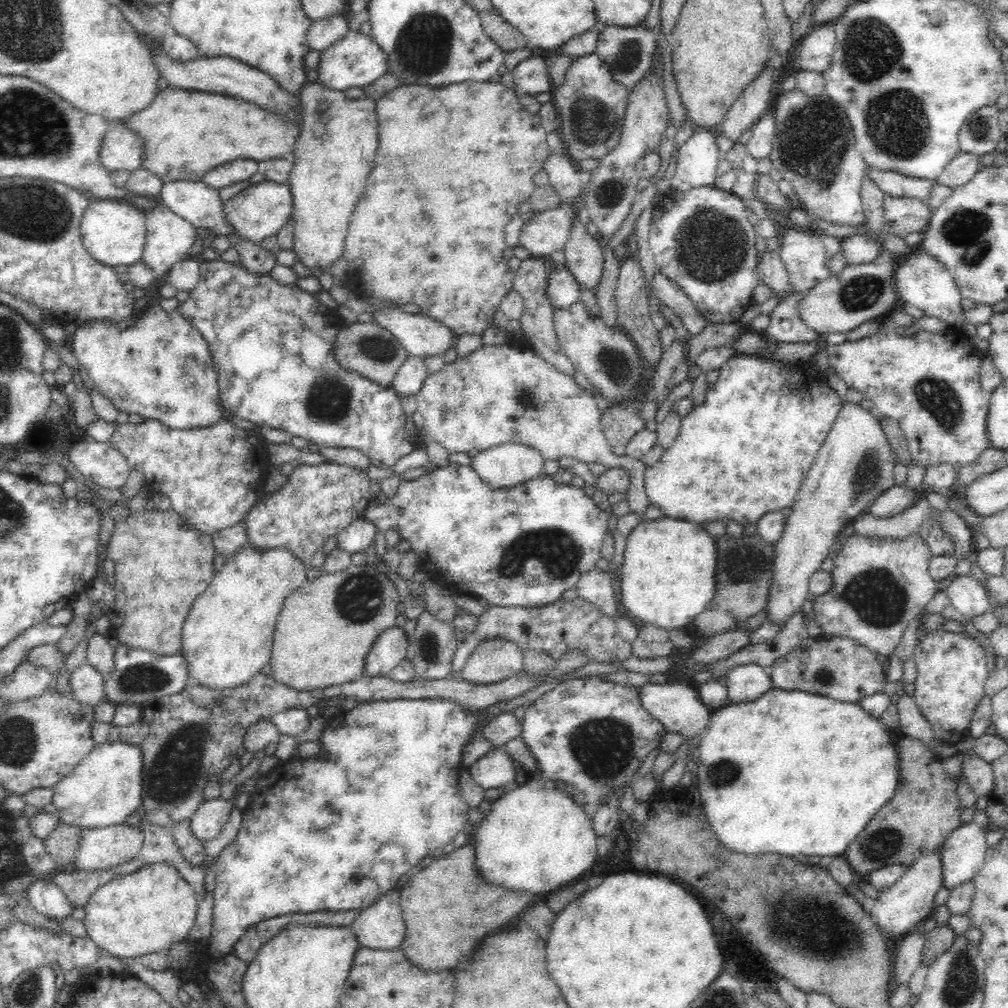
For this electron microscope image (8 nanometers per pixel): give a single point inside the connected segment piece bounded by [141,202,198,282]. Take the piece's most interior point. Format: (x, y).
(169, 238)

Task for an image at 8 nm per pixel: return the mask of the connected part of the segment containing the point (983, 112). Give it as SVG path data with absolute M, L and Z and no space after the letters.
M995 105L972 112L958 133L959 151L973 153L978 157L996 152L998 142L1004 135L999 128L999 112Z

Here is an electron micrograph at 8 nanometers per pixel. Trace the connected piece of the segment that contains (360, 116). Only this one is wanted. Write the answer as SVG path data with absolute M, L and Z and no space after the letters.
M306 82L299 93L304 107L302 130L295 143L296 158L289 174L290 192L292 193L293 217L295 225L294 240L291 250L298 262L307 267L308 275L318 278L335 262L343 257L345 238L350 218L356 202L361 197L379 146L379 129L376 119L376 100L360 98L347 99L342 92L323 88L317 82Z

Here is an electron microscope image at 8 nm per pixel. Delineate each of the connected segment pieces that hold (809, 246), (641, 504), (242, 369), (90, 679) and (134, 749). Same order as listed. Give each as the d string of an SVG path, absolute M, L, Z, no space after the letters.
M788 228L779 240L780 258L789 274L793 292L809 291L826 280L829 257L821 240L812 231Z
M509 340L504 344L494 344L494 346L488 346L482 344L480 349L476 349L466 357L458 357L454 362L445 364L442 370L438 372L429 373L426 376L426 380L422 382L420 390L415 394L416 408L423 416L424 431L430 435L440 446L443 446L449 453L467 453L469 450L479 450L482 452L487 448L498 446L506 443L520 443L526 446L536 449L544 460L560 460L562 457L567 456L580 462L586 462L587 464L603 464L606 467L618 467L623 468L630 477L630 486L625 494L625 499L629 502L629 507L632 512L637 512L640 516L645 516L646 508L648 508L648 497L645 491L645 465L641 460L636 460L630 455L614 455L610 445L604 436L601 429L601 414L596 406L596 401L592 395L586 393L579 385L568 375L563 375L558 372L556 368L553 368L546 360L542 359L542 356L538 354L538 351L533 346L528 344L509 344Z
M220 258L201 262L200 272L201 277L197 285L189 291L189 297L185 301L180 302L177 310L204 337L214 364L214 371L216 371L218 396L221 404L227 408L228 412L238 416L238 418L252 422L257 429L266 424L269 428L287 430L290 436L306 438L308 443L322 447L358 449L358 451L370 459L371 465L381 468L393 468L398 459L404 458L404 456L409 455L416 447L420 446L414 435L406 429L406 420L409 415L404 412L400 396L391 386L380 386L359 375L356 371L348 371L338 365L334 357L334 340L336 340L338 330L344 328L348 322L340 317L336 309L331 309L322 305L322 303L318 303L314 295L300 290L296 284L281 285L278 281L274 281L270 275L251 273L242 264L234 265L233 263L222 261Z
M84 661L78 665L69 676L71 694L81 706L95 709L105 701L105 691L102 675L90 663Z
M120 740L114 743L95 744L90 754L82 760L68 776L65 776L51 787L52 800L58 816L56 820L65 825L87 828L109 827L122 824L132 812L142 804L140 790L142 790L142 751L140 747Z

